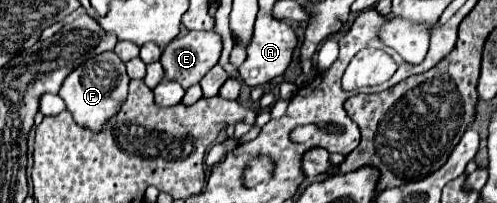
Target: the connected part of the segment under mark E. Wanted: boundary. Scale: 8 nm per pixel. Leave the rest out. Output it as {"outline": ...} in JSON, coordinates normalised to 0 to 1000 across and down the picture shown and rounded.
{"outline":[[[433,148],[380,158],[368,187],[352,187],[328,236],[324,315],[332,335],[332,384],[360,404],[368,433],[404,404],[441,305],[445,236],[445,177]]]}

